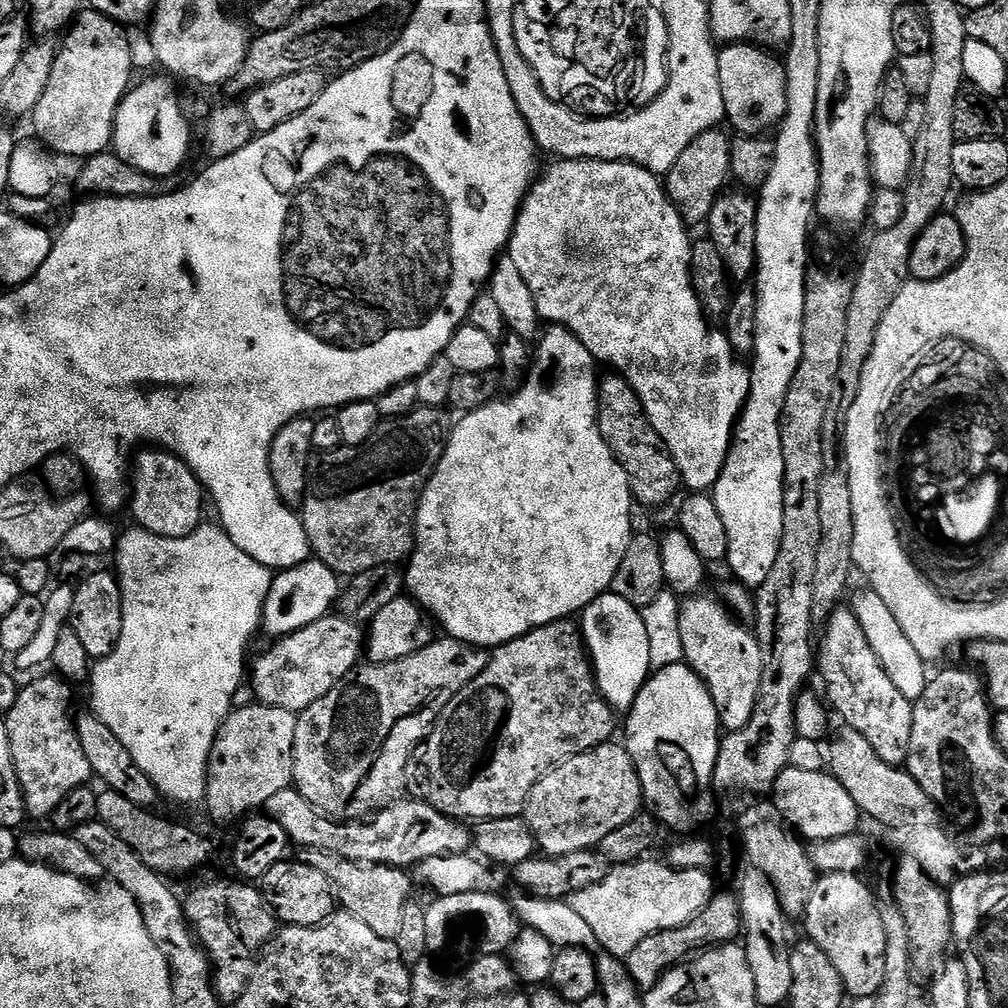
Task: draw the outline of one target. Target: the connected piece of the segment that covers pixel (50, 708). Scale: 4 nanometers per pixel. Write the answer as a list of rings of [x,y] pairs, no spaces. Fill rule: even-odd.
[[[55,674],[44,676],[24,684],[17,694],[17,704],[5,713],[8,745],[19,780],[20,791],[24,796],[25,813],[32,819],[51,817],[52,812],[69,796],[74,789],[85,787],[93,779],[93,772],[86,755],[82,752],[82,742],[76,733],[73,717],[68,717],[68,707],[72,704],[73,685]]]

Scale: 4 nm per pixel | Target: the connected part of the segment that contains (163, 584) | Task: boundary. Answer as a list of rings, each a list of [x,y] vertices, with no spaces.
[[[201,523],[189,536],[182,538],[166,538],[154,534],[150,530],[139,526],[132,526],[128,533],[121,535],[115,544],[114,557],[116,568],[114,575],[120,581],[122,594],[122,634],[118,638],[118,646],[104,660],[95,661],[90,672],[90,685],[92,684],[91,711],[95,716],[110,726],[118,741],[122,742],[130,752],[134,764],[142,773],[146,774],[150,782],[156,787],[161,797],[169,796],[180,804],[200,804],[206,794],[208,785],[208,759],[210,750],[216,741],[216,735],[228,713],[233,711],[232,699],[240,688],[240,683],[246,680],[246,664],[244,668],[244,651],[252,640],[252,635],[262,628],[264,618],[264,603],[270,594],[270,586],[274,579],[273,569],[262,566],[250,554],[238,550],[234,542],[224,533],[219,523]]]

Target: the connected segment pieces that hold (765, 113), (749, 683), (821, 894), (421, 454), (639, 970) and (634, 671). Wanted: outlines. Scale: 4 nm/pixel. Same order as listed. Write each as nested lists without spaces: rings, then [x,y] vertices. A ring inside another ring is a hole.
[[[741,42],[739,44],[725,44],[718,52],[718,66],[720,67],[720,81],[722,82],[722,98],[724,99],[724,114],[727,123],[733,124],[735,130],[742,136],[764,136],[779,129],[784,121],[786,106],[786,70],[779,59],[776,60],[771,51],[763,47]]]
[[[689,595],[680,606],[684,659],[688,667],[693,668],[707,684],[721,725],[728,732],[737,732],[750,722],[756,709],[764,670],[762,650],[755,631],[737,619],[723,599],[716,597],[715,600],[712,596],[704,595]]]
[[[825,872],[817,879],[814,894],[806,906],[802,923],[808,927],[807,939],[814,941],[834,962],[842,977],[844,991],[852,998],[875,996],[886,978],[886,934],[876,909],[873,889],[850,872]]]
[[[417,406],[405,416],[380,420],[380,444],[341,446],[332,452],[313,455],[308,466],[309,481],[302,505],[302,519],[311,555],[330,566],[337,576],[353,578],[375,567],[399,565],[411,557],[416,542],[416,511],[420,509],[420,495],[424,493],[428,479],[435,474],[444,447],[452,436],[454,420],[444,411],[443,407]]]
[[[717,891],[711,902],[690,922],[670,930],[655,932],[650,934],[650,938],[642,938],[642,942],[638,942],[638,946],[634,946],[634,950],[630,950],[630,954],[626,958],[628,971],[632,973],[637,988],[650,990],[660,981],[660,977],[668,969],[685,963],[697,950],[707,950],[713,946],[731,944],[741,935],[741,932],[739,899],[733,893],[731,896],[728,892]]]
[[[611,590],[590,602],[582,613],[584,646],[596,673],[596,685],[600,687],[604,701],[620,714],[627,713],[632,707],[653,671],[650,666],[650,637],[640,614],[641,609],[626,602],[626,598],[618,598]]]

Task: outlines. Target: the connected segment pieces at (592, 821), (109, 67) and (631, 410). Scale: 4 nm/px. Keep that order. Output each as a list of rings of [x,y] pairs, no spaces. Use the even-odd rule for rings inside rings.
[[[623,743],[599,744],[577,756],[569,756],[563,764],[557,764],[547,774],[540,777],[534,790],[528,795],[528,802],[522,813],[536,839],[537,849],[546,856],[561,856],[595,849],[618,826],[626,826],[630,818],[641,815],[646,801],[642,782],[627,747]]]
[[[91,10],[81,11],[63,37],[64,45],[59,45],[54,58],[54,70],[50,73],[50,83],[42,93],[42,99],[32,111],[30,123],[36,127],[35,139],[57,157],[80,156],[87,158],[113,147],[116,134],[116,111],[130,91],[132,80],[132,48],[124,37],[125,29],[110,17]]]
[[[619,374],[608,375],[612,376],[601,375],[599,377],[596,389],[596,421],[600,427],[600,433],[604,441],[610,446],[612,453],[615,454],[616,461],[620,463],[622,470],[626,470],[628,481],[632,487],[633,501],[637,505],[645,504],[648,508],[660,508],[676,491],[681,491],[680,471],[666,446],[666,442],[662,442],[658,430],[654,430],[654,426],[650,422],[634,386],[630,386],[630,382],[625,376]]]

